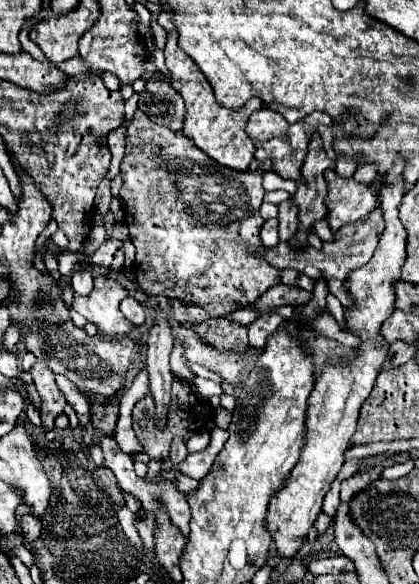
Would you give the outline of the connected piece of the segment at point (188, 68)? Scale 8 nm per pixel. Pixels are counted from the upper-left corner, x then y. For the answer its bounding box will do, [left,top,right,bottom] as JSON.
[165,30,261,172]

